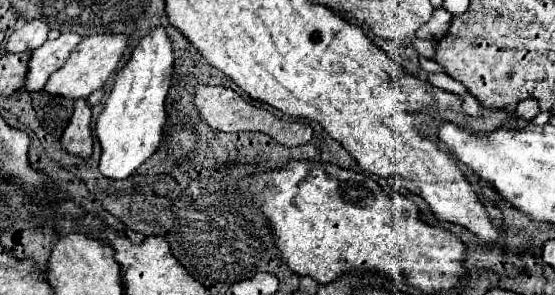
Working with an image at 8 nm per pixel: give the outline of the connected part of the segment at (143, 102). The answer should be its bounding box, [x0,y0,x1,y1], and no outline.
[97,28,173,180]

